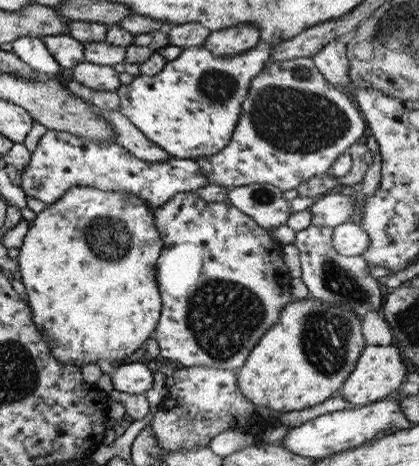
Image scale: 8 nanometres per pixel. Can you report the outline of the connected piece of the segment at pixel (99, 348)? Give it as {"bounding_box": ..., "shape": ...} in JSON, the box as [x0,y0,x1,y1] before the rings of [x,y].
{"bounding_box":[16,185,162,365],"shape":[[[74,185],[64,193],[59,201],[48,204],[44,210],[36,214],[34,220],[30,221],[31,227],[28,228],[26,239],[23,240],[23,244],[19,248],[16,261],[19,264],[21,281],[25,285],[35,323],[44,331],[48,344],[52,347],[52,353],[60,362],[98,365],[100,359],[108,359],[111,363],[118,364],[119,361],[126,359],[126,355],[130,355],[144,346],[148,338],[153,337],[156,328],[159,327],[161,314],[161,295],[158,282],[156,282],[156,267],[157,260],[162,253],[162,238],[160,238],[160,232],[156,228],[153,211],[154,209],[148,206],[139,195],[133,195],[128,191],[103,191],[96,187]]]}

